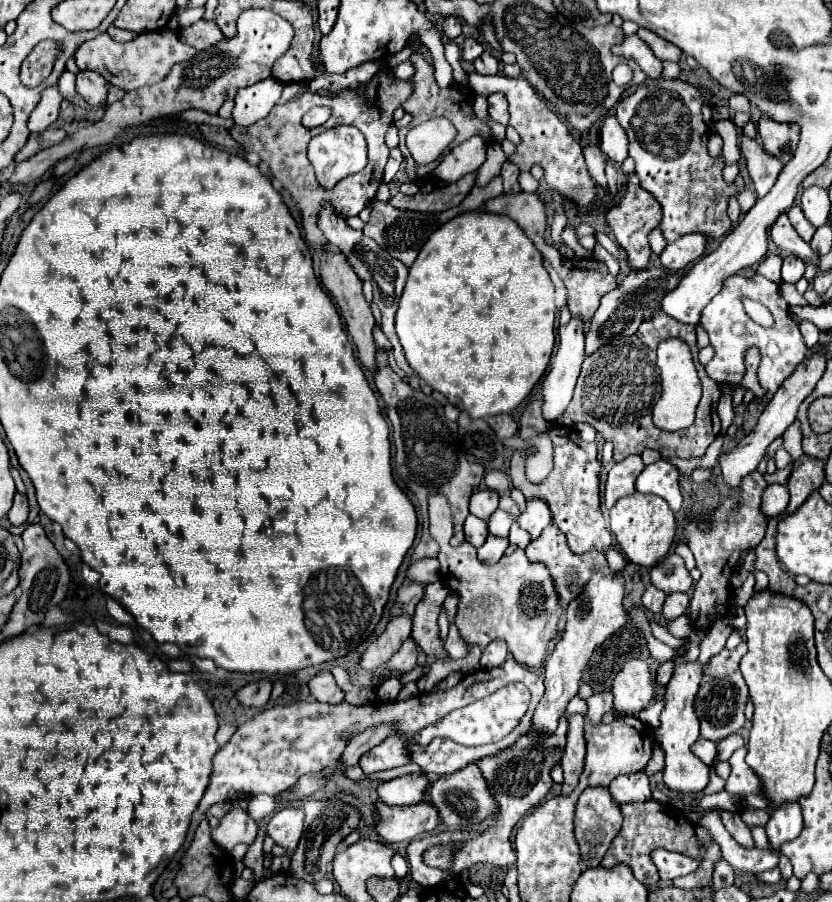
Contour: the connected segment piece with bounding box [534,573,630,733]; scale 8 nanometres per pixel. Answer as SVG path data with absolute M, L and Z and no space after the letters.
M596 573L592 581L588 583L588 589L572 601L572 605L566 607L566 625L564 631L560 633L560 641L554 647L554 653L546 661L546 673L544 673L544 697L540 699L536 713L534 713L534 725L544 731L552 733L558 725L558 719L564 715L566 705L570 699L578 693L580 677L582 671L588 665L588 659L592 651L604 643L612 633L616 633L620 627L630 625L630 617L626 609L622 607L622 597L624 597L624 579L622 575L614 575L612 579Z

